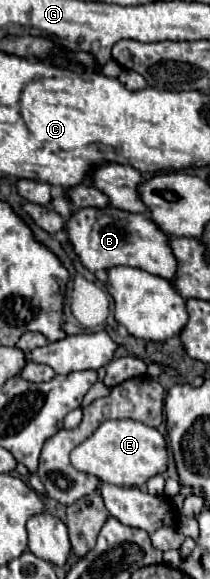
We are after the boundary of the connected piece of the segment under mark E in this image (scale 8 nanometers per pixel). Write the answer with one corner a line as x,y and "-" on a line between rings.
107,420
91,438
71,450
71,464
85,474
99,478
113,486
143,486
147,478
165,472
167,468
167,442
155,430
135,420

